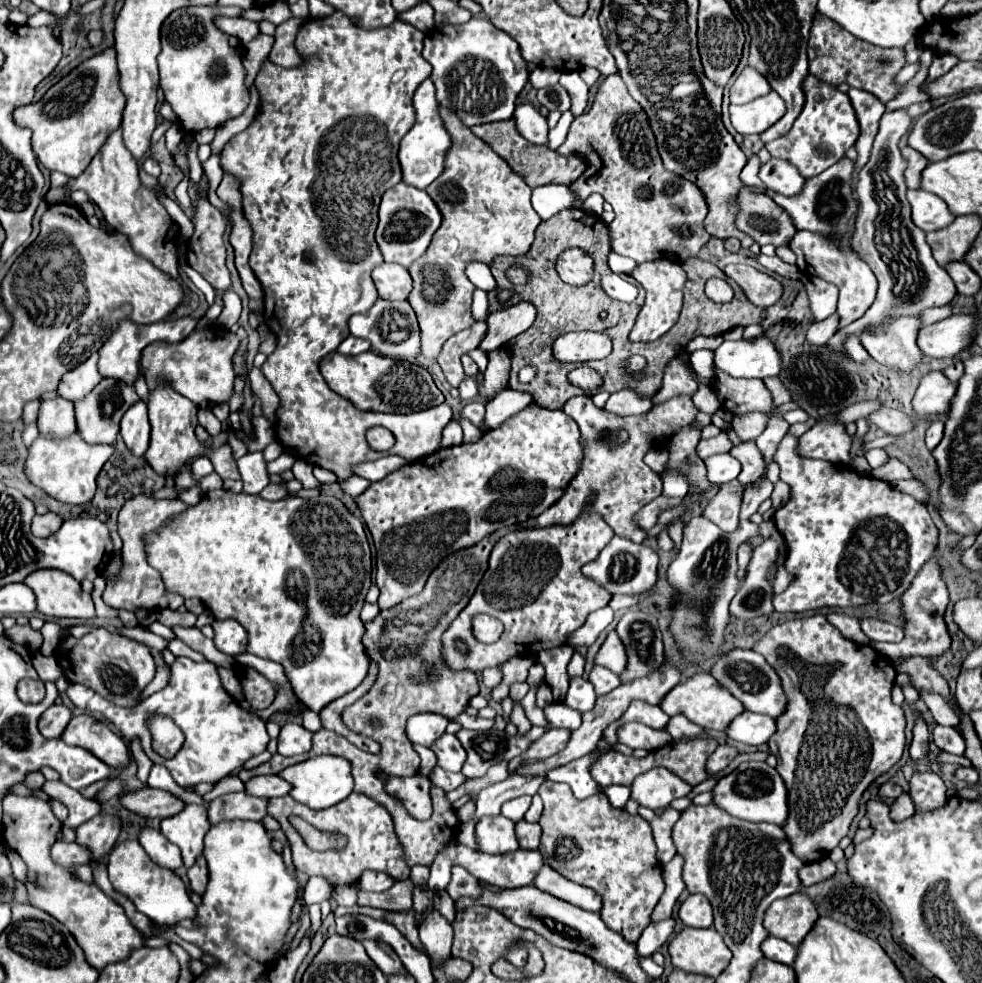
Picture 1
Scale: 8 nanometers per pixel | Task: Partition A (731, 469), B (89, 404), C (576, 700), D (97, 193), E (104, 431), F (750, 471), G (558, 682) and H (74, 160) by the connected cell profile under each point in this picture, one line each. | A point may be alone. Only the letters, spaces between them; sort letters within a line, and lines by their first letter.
A
B E
C
D
F
G
H

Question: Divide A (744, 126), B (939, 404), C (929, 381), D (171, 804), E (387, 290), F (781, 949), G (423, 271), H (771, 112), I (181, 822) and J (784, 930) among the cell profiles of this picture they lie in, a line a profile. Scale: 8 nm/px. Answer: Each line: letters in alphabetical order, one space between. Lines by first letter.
A H
B C
D
E
F
G
I
J

